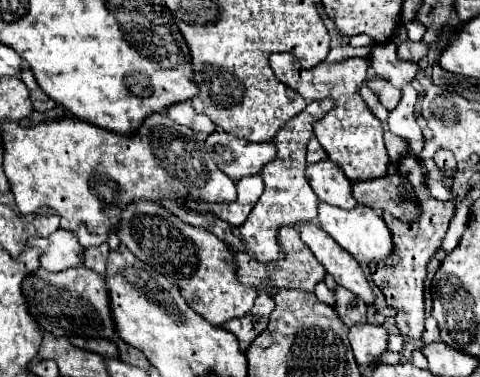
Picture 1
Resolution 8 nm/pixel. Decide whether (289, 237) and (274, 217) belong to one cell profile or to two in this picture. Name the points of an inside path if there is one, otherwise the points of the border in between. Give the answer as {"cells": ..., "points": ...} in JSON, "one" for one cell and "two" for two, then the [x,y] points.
{"cells":"two","points":[[245,254],[251,260],[256,260],[263,264],[282,260],[285,257],[285,253],[278,239],[279,230],[287,226],[296,227]]}

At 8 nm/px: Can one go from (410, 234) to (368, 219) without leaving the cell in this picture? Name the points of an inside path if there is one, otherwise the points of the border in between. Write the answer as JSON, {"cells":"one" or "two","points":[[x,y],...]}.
{"cells":"two","points":[[369,265],[370,263],[375,263],[377,266],[395,266],[395,264],[399,263],[399,255],[395,250],[391,231],[388,229],[382,213]]}

